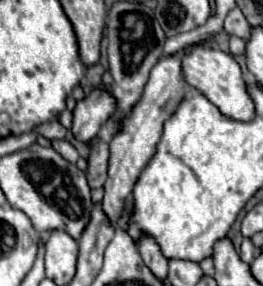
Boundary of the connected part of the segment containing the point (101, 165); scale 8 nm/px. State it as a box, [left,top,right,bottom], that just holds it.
[87,141,109,189]

